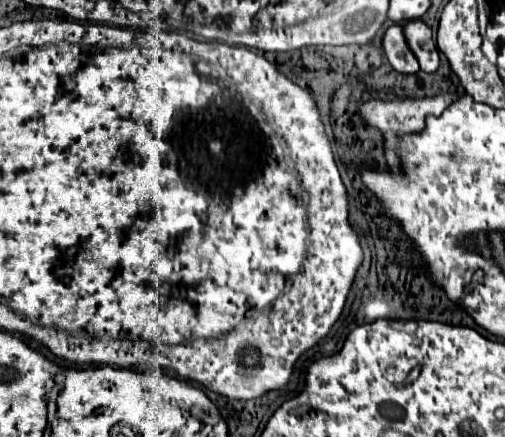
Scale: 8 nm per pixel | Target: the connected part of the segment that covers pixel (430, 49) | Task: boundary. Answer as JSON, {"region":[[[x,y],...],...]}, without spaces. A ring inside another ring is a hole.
{"region":[[[412,20],[404,24],[406,40],[416,54],[420,68],[424,72],[436,72],[438,70],[438,48],[432,40],[432,28],[424,24],[422,20]]]}

